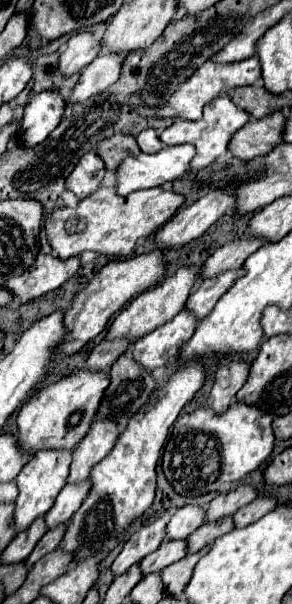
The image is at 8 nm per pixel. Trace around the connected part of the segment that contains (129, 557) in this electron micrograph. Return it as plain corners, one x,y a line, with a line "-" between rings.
174,508
168,510
166,514
162,514
162,516
156,518
154,522
142,526
138,532
134,532
134,534
128,538
128,542
126,542
124,548
122,548
122,552
118,554
118,558
116,558
114,564
112,564
112,572
114,572
116,576
124,574
132,564
140,562
146,554
154,552
154,550
160,546
160,542
166,538
166,524
168,524
168,520
172,518
174,512
176,512

